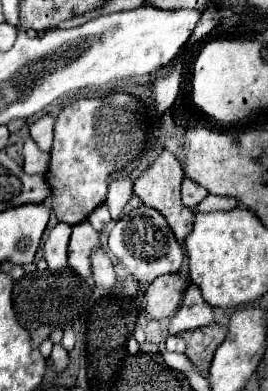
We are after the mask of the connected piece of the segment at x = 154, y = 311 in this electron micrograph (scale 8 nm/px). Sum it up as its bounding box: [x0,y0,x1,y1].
[145,273,189,321]

